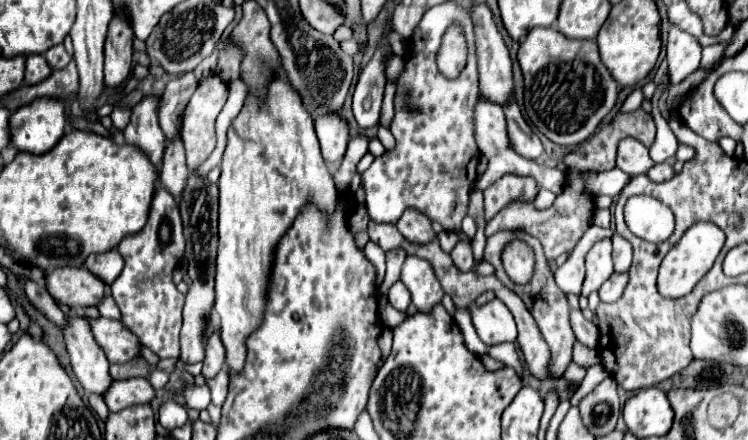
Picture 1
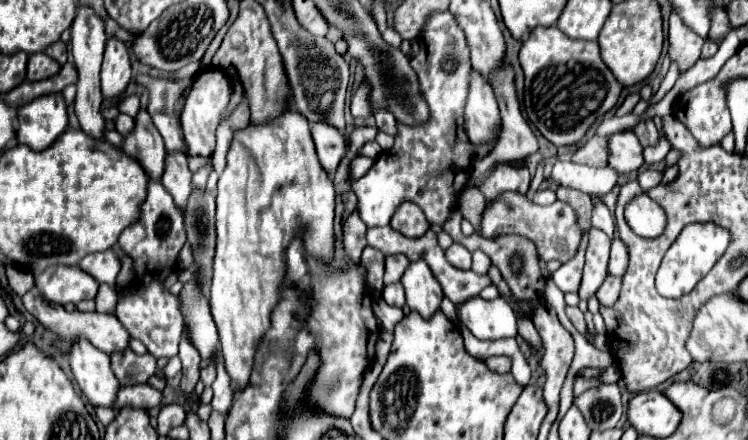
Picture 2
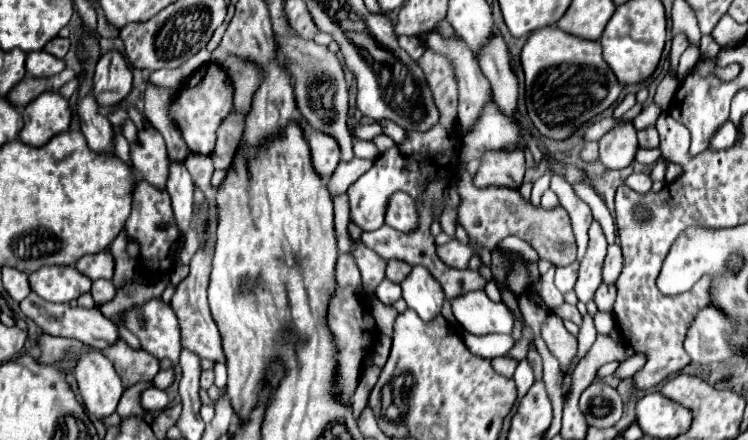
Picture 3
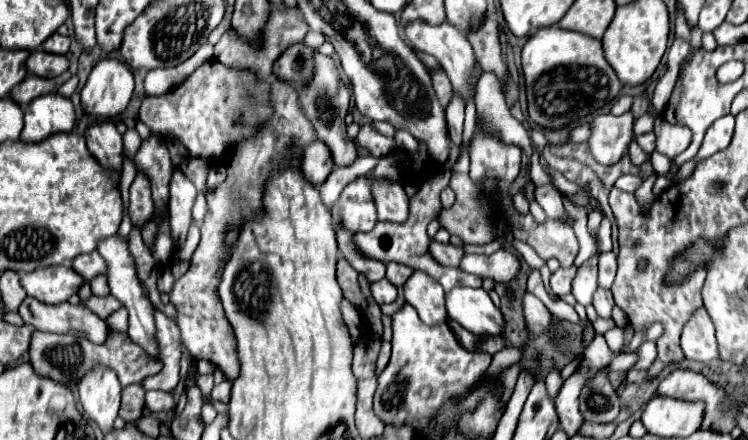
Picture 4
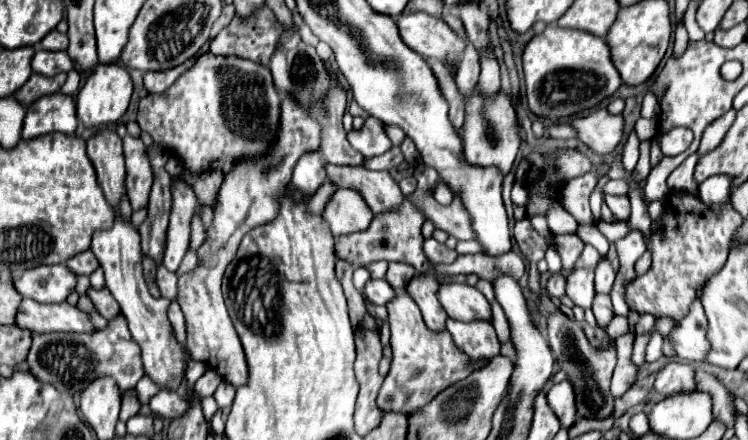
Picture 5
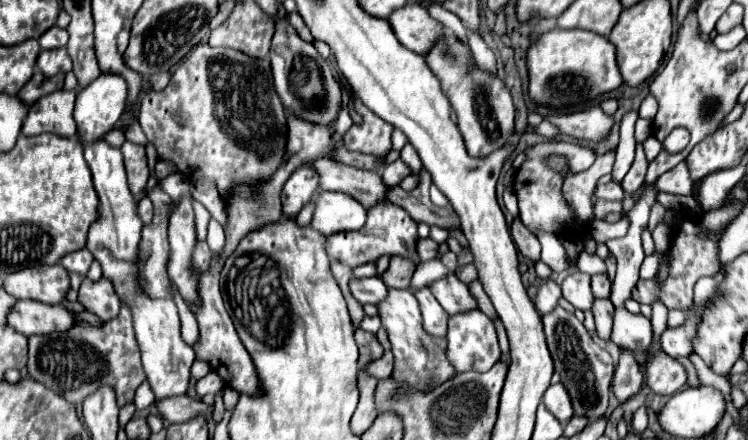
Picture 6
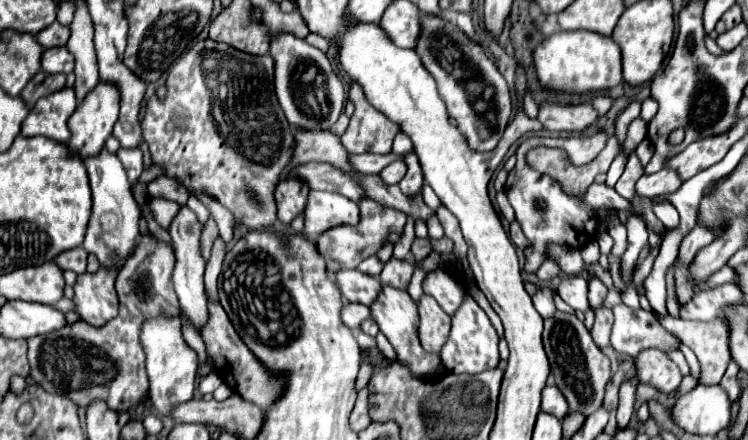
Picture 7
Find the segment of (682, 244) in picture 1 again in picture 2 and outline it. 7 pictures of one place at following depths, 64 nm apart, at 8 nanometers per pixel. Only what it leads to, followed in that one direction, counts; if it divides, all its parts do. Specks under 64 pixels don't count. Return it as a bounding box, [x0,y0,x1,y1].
[656,222,730,298]

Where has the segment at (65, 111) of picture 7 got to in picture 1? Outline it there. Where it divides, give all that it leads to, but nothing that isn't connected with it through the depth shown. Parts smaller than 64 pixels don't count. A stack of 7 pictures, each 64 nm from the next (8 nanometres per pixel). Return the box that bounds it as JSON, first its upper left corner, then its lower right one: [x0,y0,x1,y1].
[10,98,66,154]

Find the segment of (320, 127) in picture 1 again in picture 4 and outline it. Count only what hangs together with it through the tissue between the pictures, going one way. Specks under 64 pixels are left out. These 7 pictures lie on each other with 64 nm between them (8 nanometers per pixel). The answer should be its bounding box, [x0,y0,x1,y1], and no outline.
[302,140,334,186]

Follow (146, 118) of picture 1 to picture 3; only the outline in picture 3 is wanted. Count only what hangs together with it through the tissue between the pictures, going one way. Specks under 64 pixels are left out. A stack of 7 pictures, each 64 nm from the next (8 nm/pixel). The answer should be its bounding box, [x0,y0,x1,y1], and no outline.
[130,118,170,190]

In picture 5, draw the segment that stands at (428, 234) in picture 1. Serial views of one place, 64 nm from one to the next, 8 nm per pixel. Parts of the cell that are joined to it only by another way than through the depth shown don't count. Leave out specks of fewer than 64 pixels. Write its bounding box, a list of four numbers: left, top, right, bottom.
[326,164,404,214]

